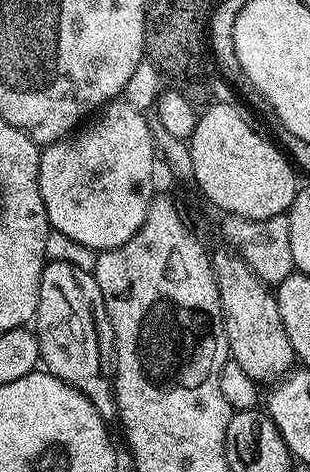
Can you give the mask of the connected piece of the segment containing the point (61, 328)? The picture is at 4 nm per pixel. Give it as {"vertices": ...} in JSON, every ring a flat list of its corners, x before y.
{"vertices":[[63,261,44,264,33,329,39,339,39,355,46,372,81,391,103,418,114,418,117,413,113,376,115,336,94,272,86,273,73,263]]}

